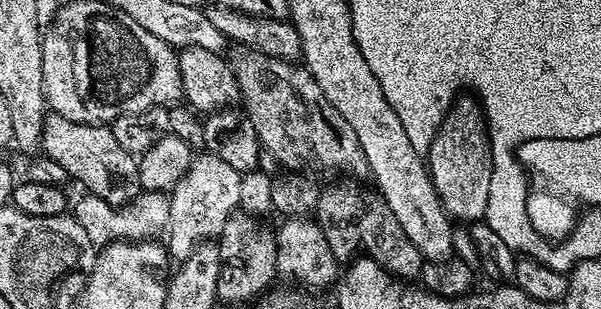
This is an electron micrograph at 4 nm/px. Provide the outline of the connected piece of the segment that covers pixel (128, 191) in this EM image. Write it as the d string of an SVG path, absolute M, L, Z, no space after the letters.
M48 114L44 117L40 146L43 155L62 167L72 180L85 184L91 195L110 204L125 206L142 191L137 157L118 146L118 138L114 138L111 127L83 124L65 116Z

